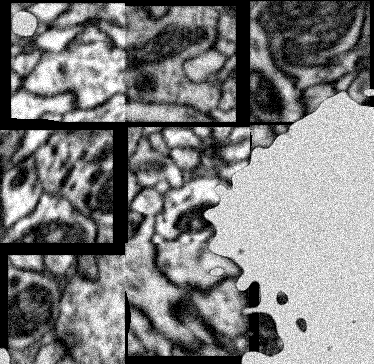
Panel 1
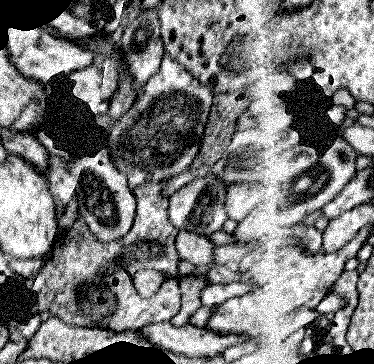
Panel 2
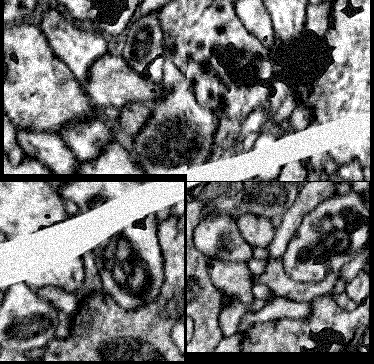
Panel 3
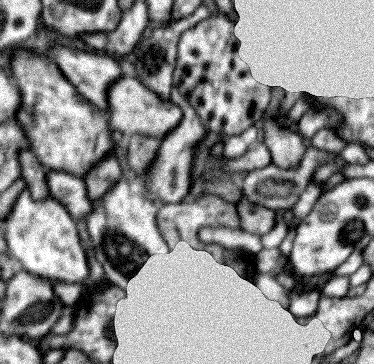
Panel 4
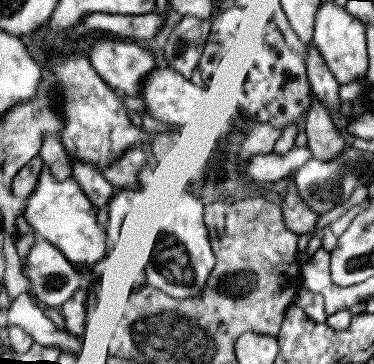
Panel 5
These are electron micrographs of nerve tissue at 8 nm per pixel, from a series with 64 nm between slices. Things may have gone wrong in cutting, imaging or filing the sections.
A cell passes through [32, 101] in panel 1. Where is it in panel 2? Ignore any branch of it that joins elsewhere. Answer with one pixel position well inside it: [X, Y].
[192, 341]

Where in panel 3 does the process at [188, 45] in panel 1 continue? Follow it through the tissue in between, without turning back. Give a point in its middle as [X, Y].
[134, 353]

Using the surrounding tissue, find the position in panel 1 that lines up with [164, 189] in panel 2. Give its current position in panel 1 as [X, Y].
[345, 80]

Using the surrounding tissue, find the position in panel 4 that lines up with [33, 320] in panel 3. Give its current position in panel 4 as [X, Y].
[25, 311]

